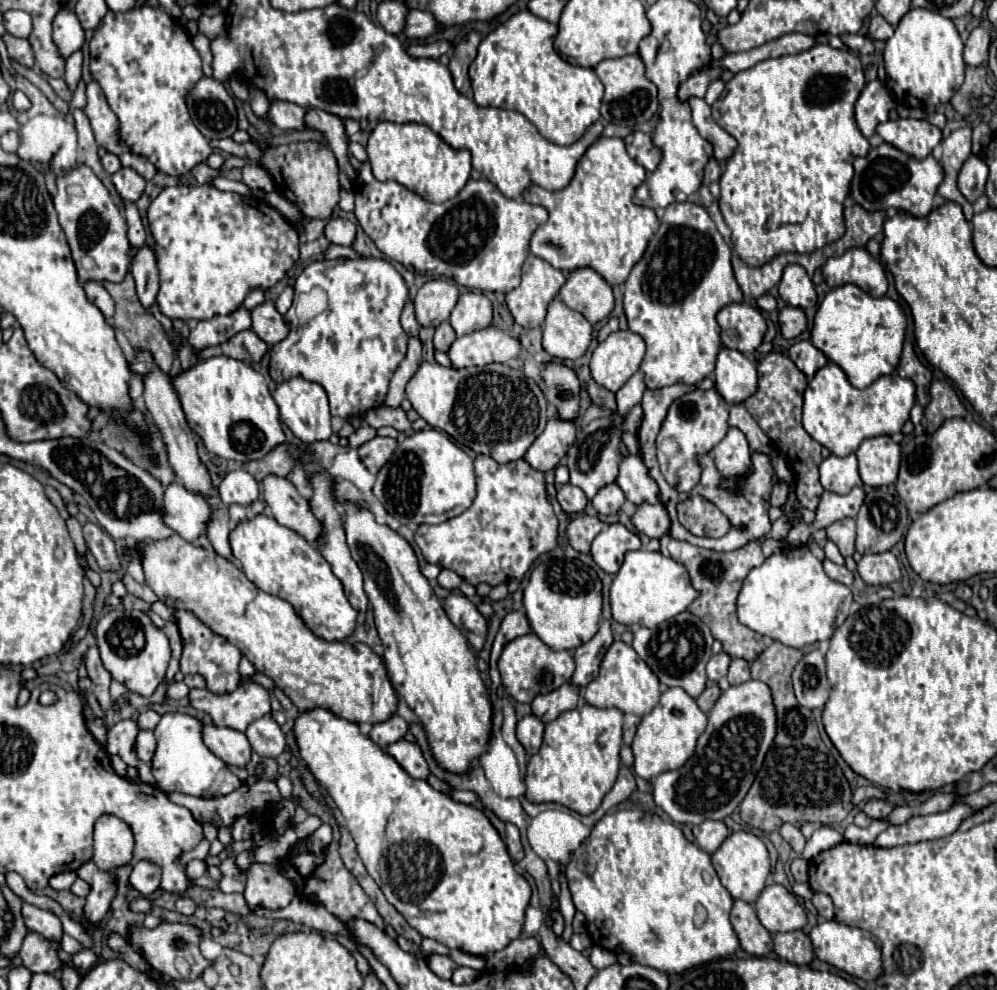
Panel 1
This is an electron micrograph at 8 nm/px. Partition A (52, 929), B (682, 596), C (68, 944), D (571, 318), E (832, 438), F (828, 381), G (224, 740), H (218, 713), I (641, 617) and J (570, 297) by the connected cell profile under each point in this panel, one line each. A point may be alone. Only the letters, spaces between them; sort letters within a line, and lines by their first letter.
A
B I
C
D
E F
G
H
J

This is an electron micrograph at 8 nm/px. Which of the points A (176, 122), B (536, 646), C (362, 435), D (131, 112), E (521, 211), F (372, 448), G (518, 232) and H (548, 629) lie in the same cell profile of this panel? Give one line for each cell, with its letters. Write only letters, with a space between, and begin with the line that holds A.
A D
B
C
E G
F
H

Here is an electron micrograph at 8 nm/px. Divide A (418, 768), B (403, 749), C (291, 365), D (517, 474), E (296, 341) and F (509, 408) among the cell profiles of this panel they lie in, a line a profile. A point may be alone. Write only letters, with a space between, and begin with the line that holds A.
A B
C E
D
F

